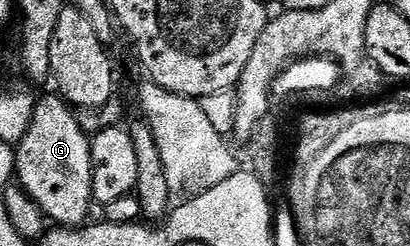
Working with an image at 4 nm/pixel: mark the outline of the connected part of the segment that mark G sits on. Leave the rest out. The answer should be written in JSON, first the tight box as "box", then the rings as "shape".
{"box":[17,96,94,217],"shape":[[[61,96],[37,102],[30,130],[20,143],[17,172],[21,184],[37,202],[42,213],[51,217],[82,217],[94,201],[94,155],[92,141],[82,130],[75,110]]]}

